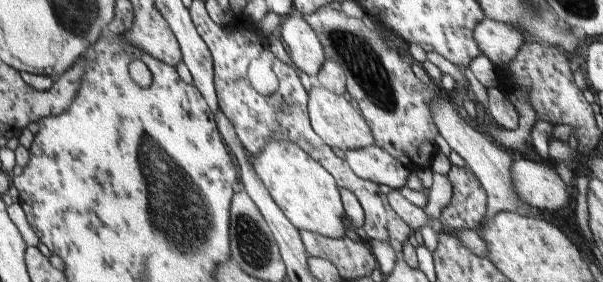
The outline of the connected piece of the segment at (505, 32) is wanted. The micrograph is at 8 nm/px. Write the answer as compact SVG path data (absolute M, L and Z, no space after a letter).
M487 17L474 28L473 36L480 54L487 56L498 72L515 60L525 42L523 34L515 27Z

